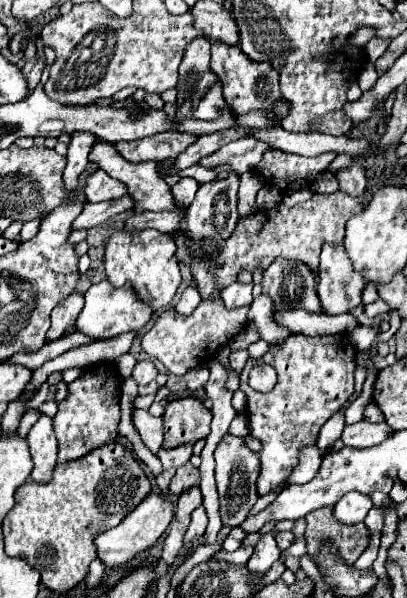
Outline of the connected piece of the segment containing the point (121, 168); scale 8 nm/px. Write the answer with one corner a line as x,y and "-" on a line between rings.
98,140
90,152
90,160
94,160
104,172
108,172
112,178
124,182
128,186
128,194
136,200
136,208
134,212
174,212
174,214
186,214
186,208
180,208
170,192
170,186
160,178
160,174
156,172
156,162
140,162
140,164
132,164
128,160
124,160
116,148
112,144
106,144
104,140

